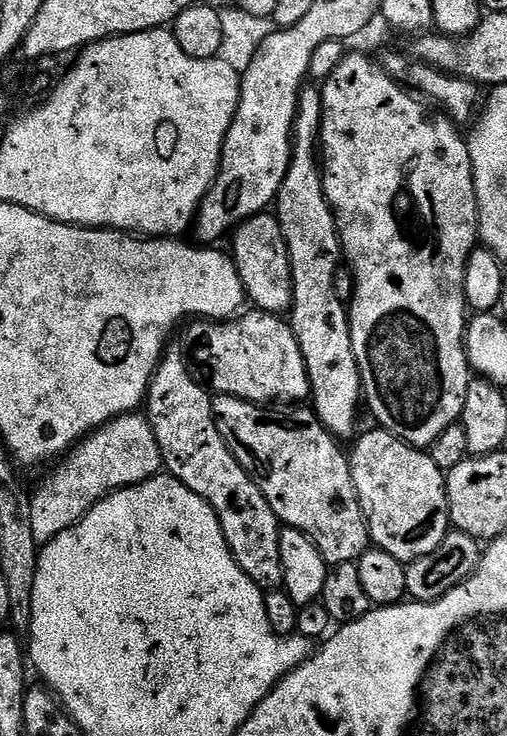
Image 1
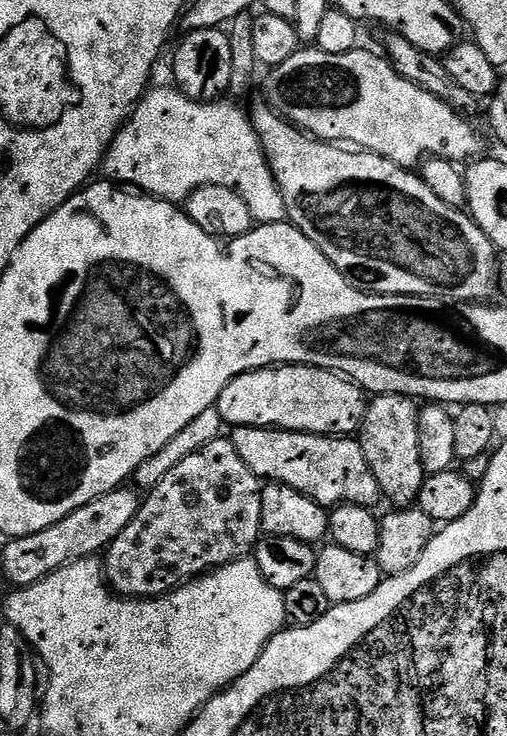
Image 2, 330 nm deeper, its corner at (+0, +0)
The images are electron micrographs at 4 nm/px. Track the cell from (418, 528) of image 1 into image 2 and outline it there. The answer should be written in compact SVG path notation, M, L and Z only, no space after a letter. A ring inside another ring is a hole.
M392 392L373 395L368 400L358 439L370 470L374 470L374 478L378 478L381 497L389 500L392 506L415 505L420 499L426 475L418 446L417 401L410 396L396 396Z

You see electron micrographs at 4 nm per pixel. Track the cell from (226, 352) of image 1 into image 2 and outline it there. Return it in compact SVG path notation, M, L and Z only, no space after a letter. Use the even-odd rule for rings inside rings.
M282 364L238 374L222 390L215 408L232 428L278 428L281 432L351 437L360 431L368 400L359 384L326 368Z

